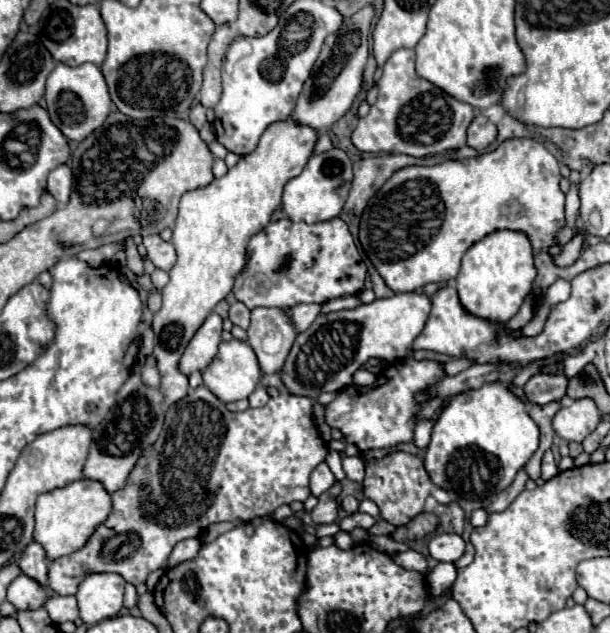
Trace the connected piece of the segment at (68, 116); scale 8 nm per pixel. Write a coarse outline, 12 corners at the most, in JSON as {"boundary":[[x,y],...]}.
{"boundary":[[57,64],[47,78],[51,122],[83,142],[111,110],[101,68]]}

